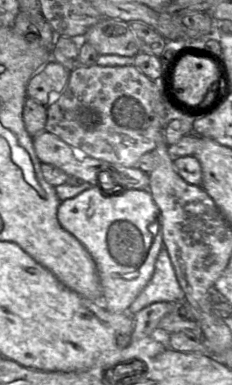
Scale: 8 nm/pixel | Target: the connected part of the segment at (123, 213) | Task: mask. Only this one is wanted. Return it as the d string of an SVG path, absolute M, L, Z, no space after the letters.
M97 186L60 202L57 218L92 256L102 287L102 305L106 310L127 312L141 291L151 280L156 260L163 248L159 209L149 190L123 189L114 195L104 195Z

